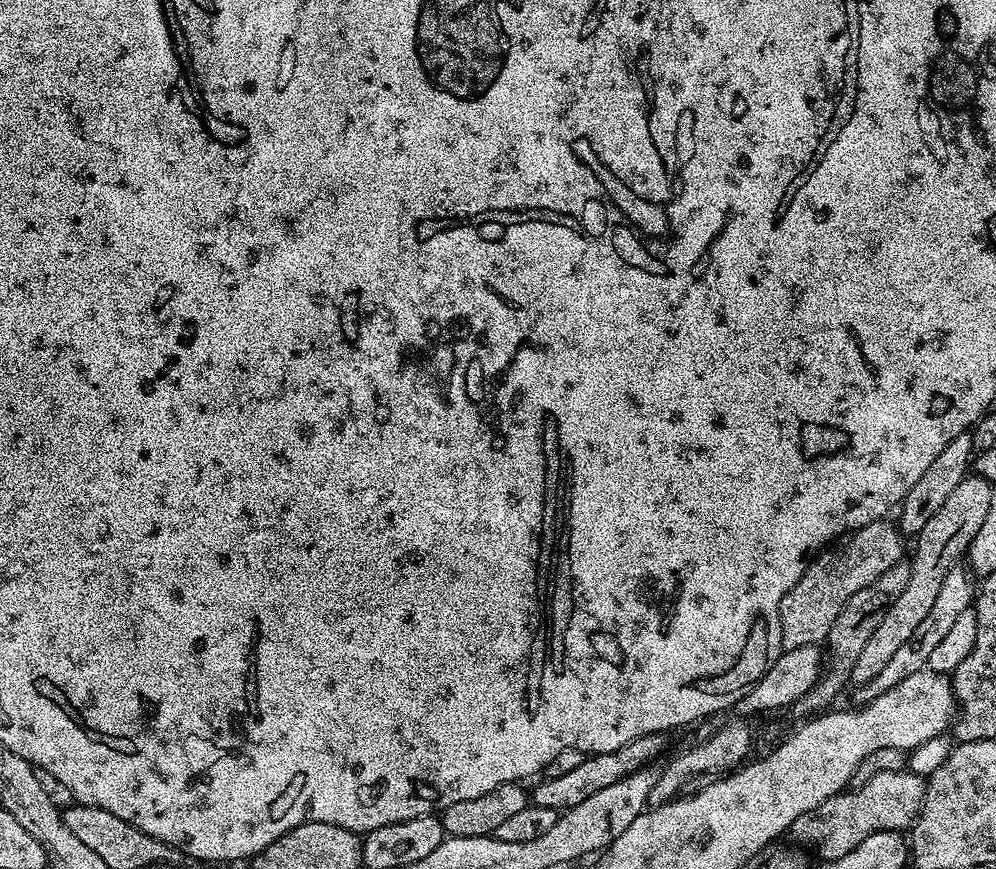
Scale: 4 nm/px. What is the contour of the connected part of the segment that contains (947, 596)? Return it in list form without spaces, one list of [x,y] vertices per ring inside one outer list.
[[[957,566],[948,571],[942,582],[942,590],[938,590],[938,599],[934,602],[930,615],[925,618],[922,627],[914,630],[910,642],[906,642],[906,646],[902,646],[891,656],[890,662],[886,662],[886,666],[879,671],[878,678],[874,678],[868,684],[861,684],[855,689],[857,700],[855,703],[857,705],[868,704],[874,698],[886,694],[886,690],[898,686],[904,678],[910,678],[910,674],[923,672],[927,669],[930,653],[937,648],[938,642],[942,642],[942,637],[954,626],[954,621],[962,615],[962,610],[973,607],[978,588],[975,583],[972,585],[973,577],[967,571],[964,573],[962,568]]]

